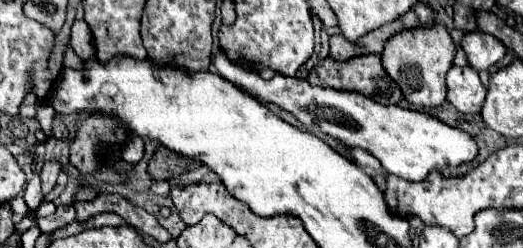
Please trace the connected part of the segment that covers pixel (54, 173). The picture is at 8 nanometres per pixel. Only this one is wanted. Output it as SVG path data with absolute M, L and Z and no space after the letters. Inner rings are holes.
M45 161L43 169L41 169L41 175L39 175L41 177L41 191L43 191L43 195L47 195L49 191L53 191L59 173L61 173L59 161Z

